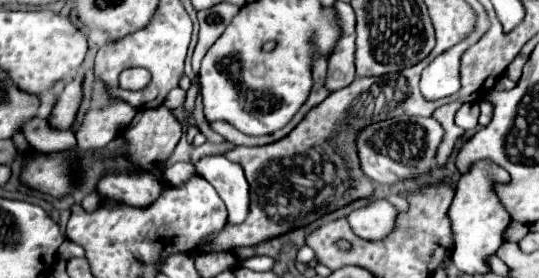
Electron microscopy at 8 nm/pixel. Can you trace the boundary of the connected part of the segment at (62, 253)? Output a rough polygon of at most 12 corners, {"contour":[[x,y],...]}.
{"contour":[[70,240],[58,250],[58,256],[64,260],[84,256],[84,250]]}

